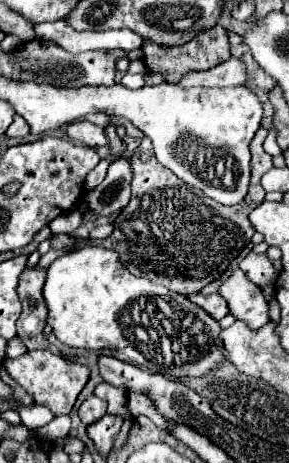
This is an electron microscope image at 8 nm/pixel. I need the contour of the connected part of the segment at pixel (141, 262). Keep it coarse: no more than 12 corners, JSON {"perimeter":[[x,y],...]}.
{"perimeter":[[251,141],[248,195],[221,207],[157,165],[129,159],[131,201],[99,245],[181,295],[225,273],[255,233],[273,167]]}

